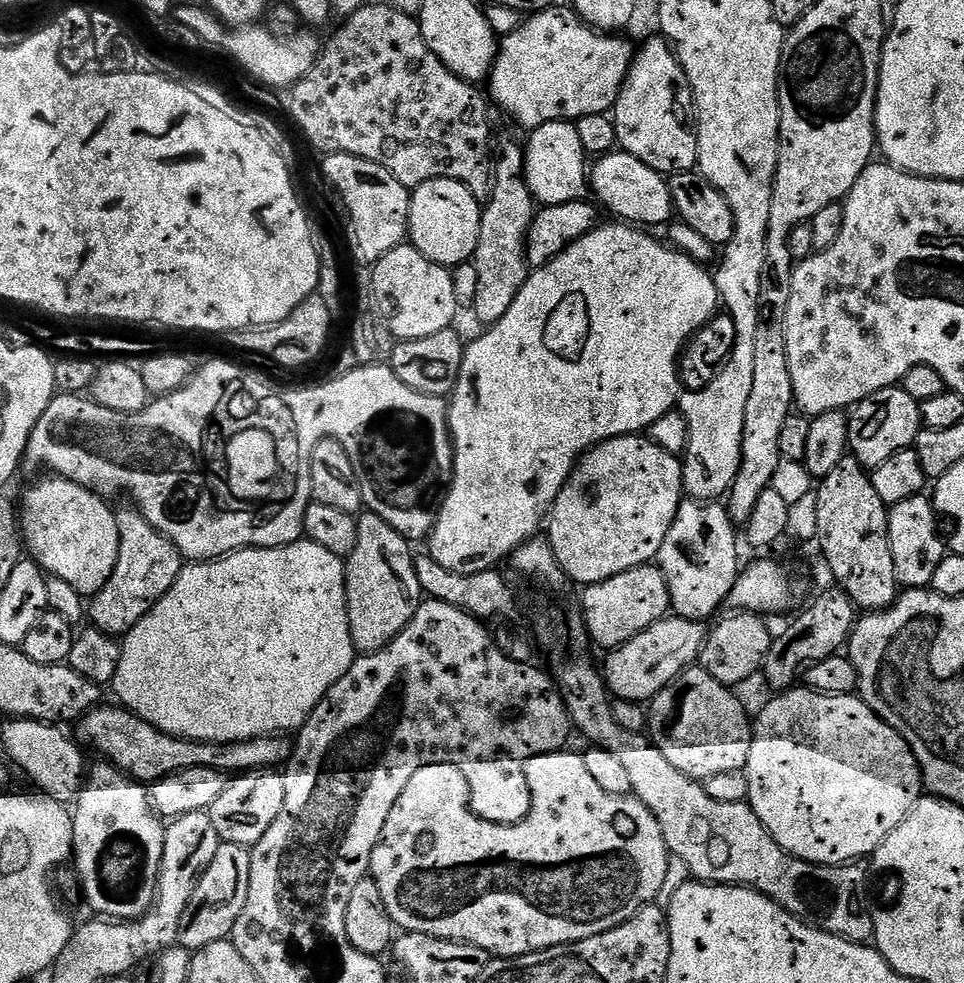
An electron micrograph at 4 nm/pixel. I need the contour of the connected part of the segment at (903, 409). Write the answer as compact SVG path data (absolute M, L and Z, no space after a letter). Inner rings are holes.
M903 387L883 388L881 392L875 392L861 404L855 405L848 422L850 452L863 468L871 470L882 466L886 458L894 458L894 454L912 448L921 430L918 401L910 398Z

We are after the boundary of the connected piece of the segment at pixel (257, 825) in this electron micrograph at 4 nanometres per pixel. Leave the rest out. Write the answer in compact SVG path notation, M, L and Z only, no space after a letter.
M261 770L237 775L229 783L222 795L214 801L214 806L207 810L210 822L214 822L214 830L218 830L221 841L240 844L251 849L252 845L274 826L274 818L282 814L282 806L286 802L286 782L283 775L276 770Z

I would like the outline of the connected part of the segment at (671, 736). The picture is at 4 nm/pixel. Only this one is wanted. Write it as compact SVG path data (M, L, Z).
M693 666L686 669L673 684L667 684L650 702L648 727L651 743L671 762L682 774L691 780L706 781L718 774L743 772L750 758L752 745L753 721L748 721L748 712L744 704L735 696L733 689L727 684L718 682L705 668Z

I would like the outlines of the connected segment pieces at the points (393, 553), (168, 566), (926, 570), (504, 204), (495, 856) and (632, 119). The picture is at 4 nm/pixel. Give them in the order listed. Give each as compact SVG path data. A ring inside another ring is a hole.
M365 511L356 525L358 542L344 560L344 585L352 647L357 653L367 654L382 650L406 630L421 606L422 593L410 541L373 512Z
M135 507L116 512L120 527L120 549L114 574L90 600L91 627L101 628L109 636L123 637L174 586L182 567L180 551L162 533L150 526Z
M921 494L906 498L906 502L891 505L888 514L888 533L890 550L894 554L894 574L901 589L928 588L938 566L946 555L946 540L940 537L940 528L936 525L938 513L931 499ZM945 548L945 549L944 549Z
M508 144L499 149L494 160L492 196L480 214L480 233L474 263L478 270L478 298L474 298L474 315L484 326L497 324L514 306L522 286L530 275L528 263L528 231L538 204L524 179L525 149L519 144Z
M572 751L547 752L530 758L530 762L524 767L524 773L532 791L532 809L522 823L511 826L486 822L472 813L472 808L468 804L470 790L462 770L445 764L435 764L418 770L418 774L410 778L406 790L402 790L398 802L394 802L394 810L390 810L390 818L386 818L382 838L372 855L370 876L378 882L378 890L382 890L382 902L386 902L386 910L393 925L404 932L417 932L434 938L478 946L496 958L511 958L594 938L606 930L614 930L619 924L638 914L638 910L653 903L658 890L662 890L662 882L666 882L670 859L666 838L662 838L662 826L658 826L658 818L654 818L654 814L646 810L641 800L637 800L631 794L627 796L606 794L606 790L602 790L602 786L598 786L598 781L591 776L590 770L586 770L583 755L579 751L577 753Z
M656 34L653 40L639 45L633 57L631 70L624 83L620 96L616 100L614 109L616 121L616 142L623 151L629 152L634 158L646 162L654 170L665 174L693 171L699 165L698 158L698 131L697 121L694 119L694 97L688 75L676 57L673 45L665 40L663 35Z

